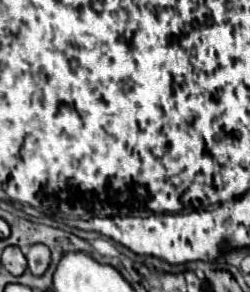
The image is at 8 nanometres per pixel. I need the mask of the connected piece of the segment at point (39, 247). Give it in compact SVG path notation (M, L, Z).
M33 244L33 246L29 248L29 252L27 252L27 262L29 262L29 270L31 270L33 274L41 276L41 274L47 270L49 262L51 262L51 252L49 252L49 248L47 248L45 244Z

